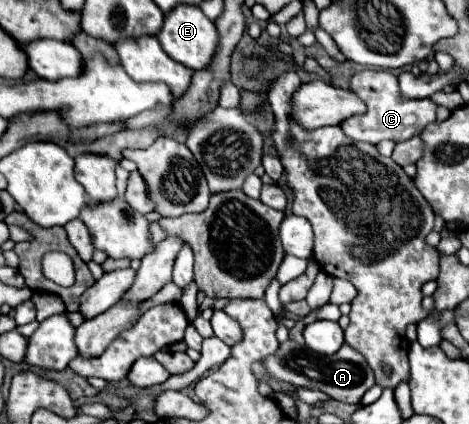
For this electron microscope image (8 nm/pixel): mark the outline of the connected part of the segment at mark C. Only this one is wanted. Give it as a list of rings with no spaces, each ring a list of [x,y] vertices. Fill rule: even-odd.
[[[363,70],[355,76],[349,78],[349,90],[363,98],[367,104],[365,114],[357,114],[353,118],[347,118],[341,122],[341,130],[357,140],[357,142],[369,142],[369,144],[379,144],[381,140],[393,140],[393,142],[403,142],[415,134],[419,134],[427,124],[437,120],[437,108],[431,98],[423,100],[409,100],[399,94],[399,80],[395,74],[387,70]]]

